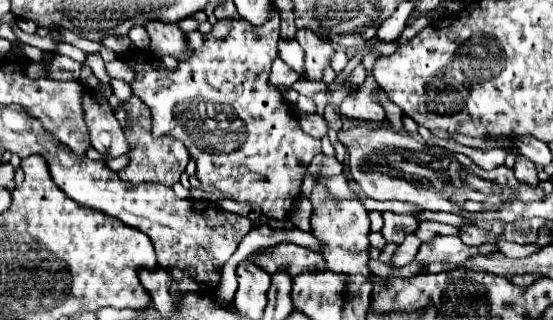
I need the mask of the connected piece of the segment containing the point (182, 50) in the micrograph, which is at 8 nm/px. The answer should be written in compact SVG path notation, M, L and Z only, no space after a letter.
M145 22L145 30L151 36L151 52L155 56L173 56L179 60L189 58L191 50L187 48L183 32L177 28L177 24L169 22Z

